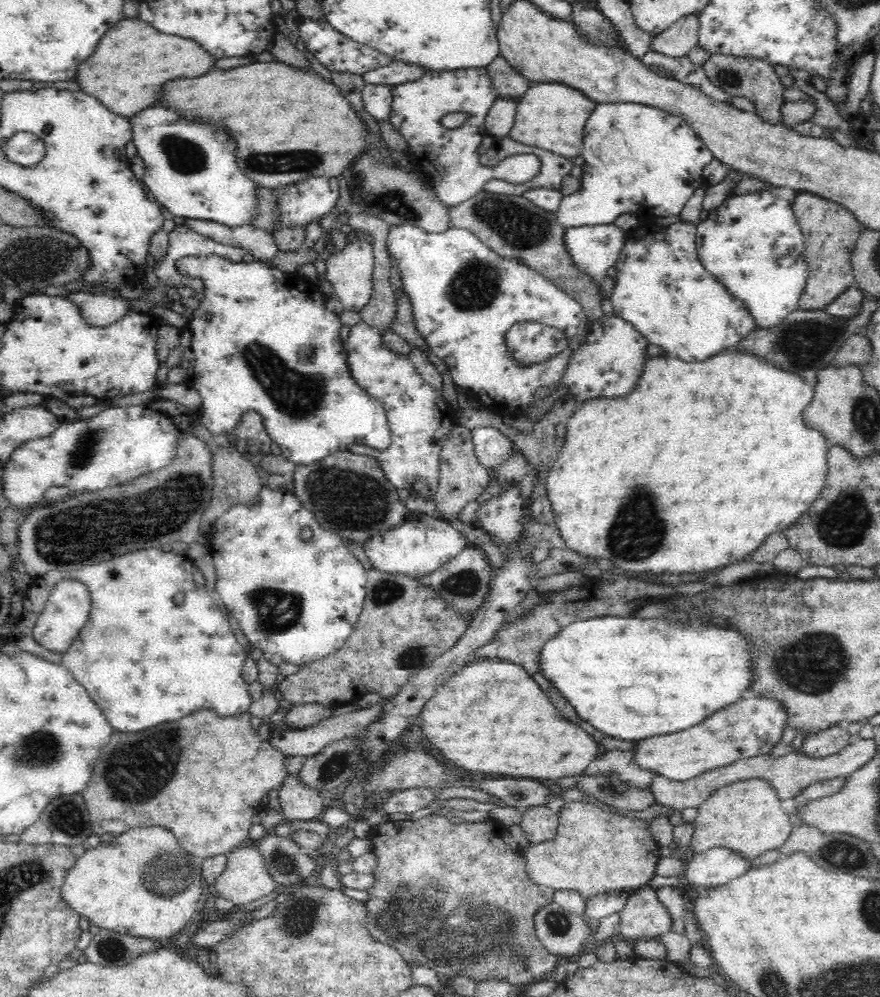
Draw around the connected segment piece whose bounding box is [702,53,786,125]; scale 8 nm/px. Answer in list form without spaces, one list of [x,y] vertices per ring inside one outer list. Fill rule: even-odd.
[[[711,54],[710,58],[703,64],[708,80],[726,91],[729,95],[744,97],[753,101],[754,112],[766,122],[781,124],[781,106],[785,100],[783,95],[785,87],[782,80],[774,72],[767,60],[760,60],[753,56],[732,56],[725,54]]]

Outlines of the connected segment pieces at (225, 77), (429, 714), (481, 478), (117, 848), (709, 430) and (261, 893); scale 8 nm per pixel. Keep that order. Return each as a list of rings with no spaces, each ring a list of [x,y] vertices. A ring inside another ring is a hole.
[[[280,61],[212,70],[198,78],[168,82],[160,104],[224,124],[238,140],[240,168],[260,187],[280,188],[308,176],[339,178],[366,152],[369,131],[338,86],[312,70],[304,72]]]
[[[496,658],[472,659],[450,675],[424,705],[419,724],[428,742],[432,744],[432,750],[440,752],[440,756],[465,772],[488,772],[517,779],[556,780],[564,776],[576,777],[582,775],[586,767],[603,751],[600,743],[596,744],[588,732],[560,714],[560,710],[550,702],[536,680],[526,676],[524,667]]]
[[[456,425],[451,429],[452,432],[446,436],[446,442],[442,446],[442,452],[440,452],[439,488],[433,499],[438,512],[445,519],[457,518],[460,510],[468,502],[476,501],[491,482],[489,470],[486,470],[477,461],[470,429]]]
[[[130,828],[109,843],[102,842],[96,848],[86,848],[86,852],[68,870],[62,885],[62,899],[70,909],[88,917],[90,923],[101,929],[130,936],[174,939],[188,920],[196,916],[200,902],[204,900],[206,886],[202,879],[202,866],[203,860],[184,850],[168,828]]]
[[[738,349],[723,351],[704,362],[684,362],[672,356],[650,358],[638,380],[638,386],[620,398],[591,398],[583,402],[566,422],[565,443],[558,452],[556,462],[547,476],[547,496],[556,517],[555,524],[566,546],[580,556],[609,558],[617,568],[630,572],[706,572],[728,566],[746,558],[773,532],[786,530],[801,514],[808,510],[820,496],[827,482],[829,452],[828,442],[822,432],[808,428],[802,420],[806,406],[812,402],[814,387],[793,372],[781,370]]]
[[[247,842],[227,856],[228,866],[214,886],[217,896],[243,905],[275,892],[277,883],[254,843]]]

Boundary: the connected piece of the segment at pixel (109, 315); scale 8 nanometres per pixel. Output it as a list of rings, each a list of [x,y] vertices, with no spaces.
[[[70,292],[63,298],[74,301],[80,307],[80,316],[92,326],[108,326],[120,320],[130,305],[124,297],[114,298],[104,293]]]

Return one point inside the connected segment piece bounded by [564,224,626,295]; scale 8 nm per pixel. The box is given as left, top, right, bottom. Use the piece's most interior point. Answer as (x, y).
(594, 249)

